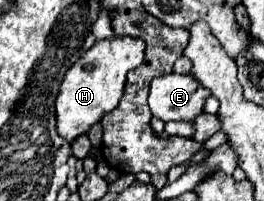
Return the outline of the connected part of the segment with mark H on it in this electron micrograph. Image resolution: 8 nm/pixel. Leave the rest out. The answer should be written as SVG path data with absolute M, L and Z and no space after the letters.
M115 36L113 40L99 40L95 42L81 58L75 62L61 84L61 92L57 96L57 132L67 142L73 142L77 136L87 134L87 130L99 122L107 112L117 108L125 76L129 70L143 64L145 58L145 42L133 36Z

